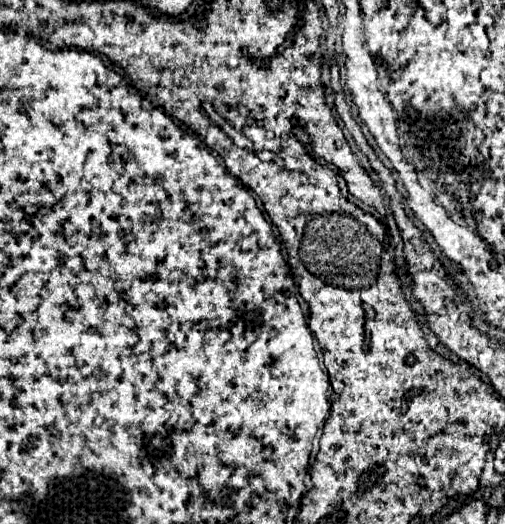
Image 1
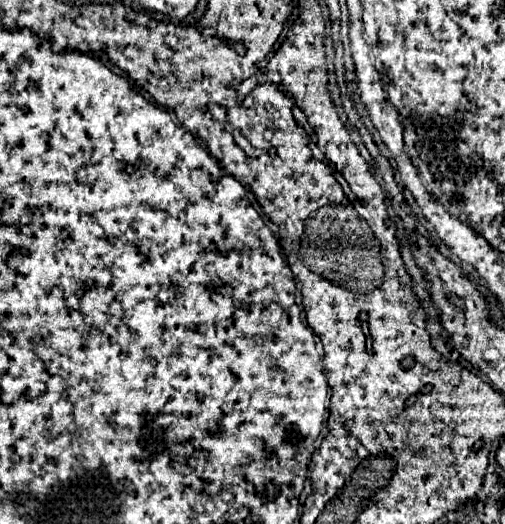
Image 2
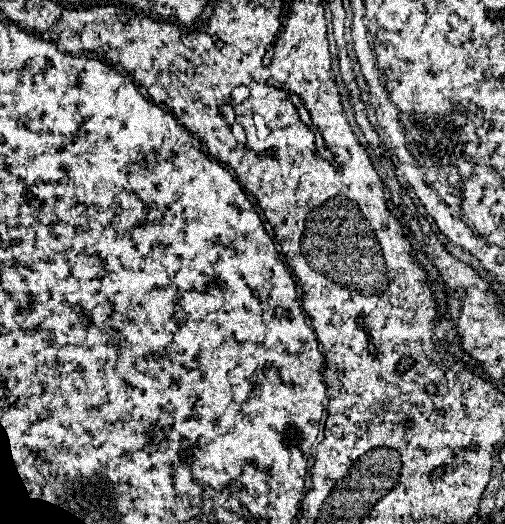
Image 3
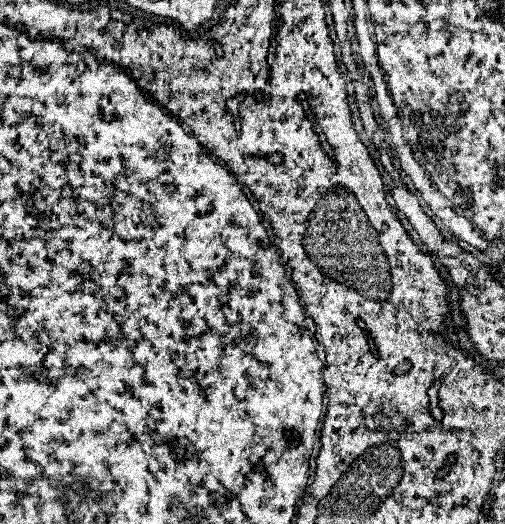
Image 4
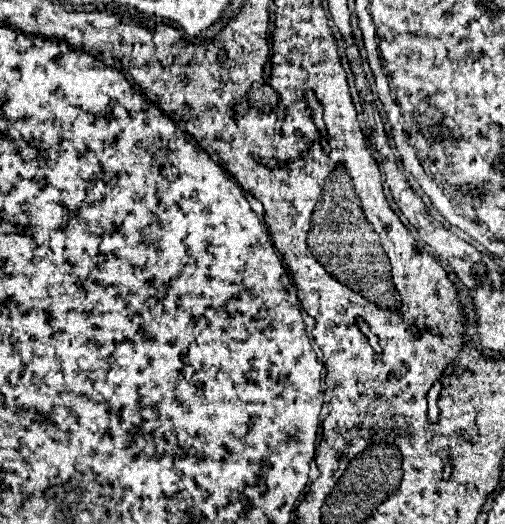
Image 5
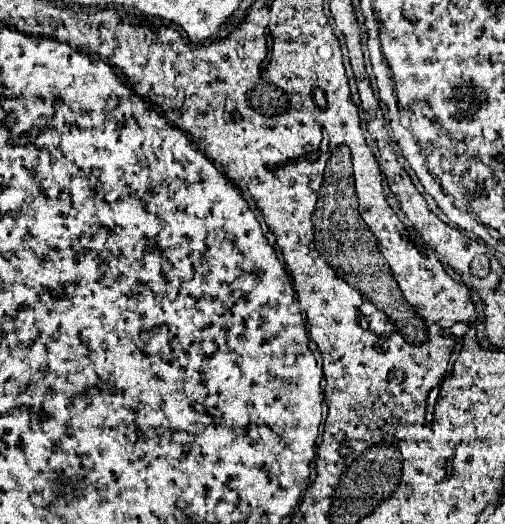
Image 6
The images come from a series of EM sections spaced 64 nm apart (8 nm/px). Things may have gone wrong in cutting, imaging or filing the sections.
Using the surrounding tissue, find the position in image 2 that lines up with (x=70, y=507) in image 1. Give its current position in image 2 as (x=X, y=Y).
(x=70, y=507)

